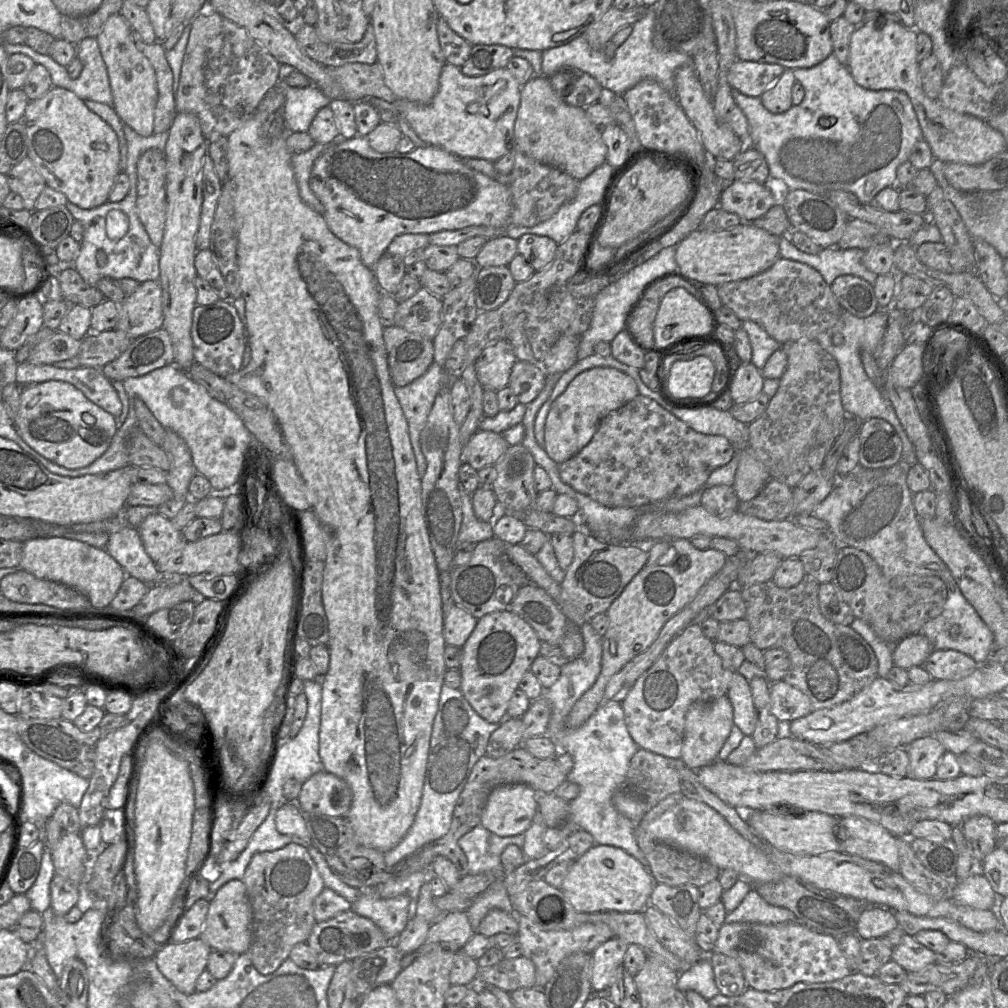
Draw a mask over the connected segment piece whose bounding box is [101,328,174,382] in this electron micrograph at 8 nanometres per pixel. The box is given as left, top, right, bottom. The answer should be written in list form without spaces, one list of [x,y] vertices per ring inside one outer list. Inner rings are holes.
[[[164,328],[133,339],[130,346],[114,361],[101,368],[111,381],[124,381],[174,364],[174,348]]]

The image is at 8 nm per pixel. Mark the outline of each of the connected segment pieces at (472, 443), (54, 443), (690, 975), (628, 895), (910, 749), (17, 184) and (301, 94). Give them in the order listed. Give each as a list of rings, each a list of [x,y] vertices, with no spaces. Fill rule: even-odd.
[[[477,431],[462,449],[462,463],[468,463],[475,470],[495,465],[510,445],[500,433]]]
[[[50,380],[22,387],[15,429],[37,453],[61,467],[79,469],[89,466],[109,448],[118,429],[118,420],[87,399],[75,386],[63,381]]]
[[[704,958],[680,972],[677,989],[684,993],[688,990],[696,991],[707,1001],[720,993],[715,983],[713,967],[709,959]]]
[[[593,845],[577,858],[564,878],[560,890],[576,911],[593,913],[598,911],[642,912],[650,904],[650,897],[656,882],[636,858],[623,849],[610,845]]]
[[[925,736],[913,741],[907,747],[910,778],[929,780],[936,778],[938,764],[947,752],[944,746],[933,736]]]
[[[26,156],[6,174],[6,177],[11,191],[22,197],[24,209],[37,211],[36,200],[47,184],[32,159]]]
[[[280,64],[279,79],[275,88],[281,88],[285,95],[283,117],[288,133],[307,132],[317,112],[328,106],[331,99],[314,85],[292,87],[282,80],[296,69],[287,64]]]

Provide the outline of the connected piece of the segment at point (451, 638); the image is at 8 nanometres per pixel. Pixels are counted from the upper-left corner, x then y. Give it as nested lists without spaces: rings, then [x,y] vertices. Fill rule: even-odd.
[[[453,605],[444,619],[446,645],[462,648],[475,629],[478,620],[464,608]]]

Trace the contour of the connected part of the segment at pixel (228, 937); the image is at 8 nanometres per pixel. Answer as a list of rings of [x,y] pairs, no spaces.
[[[230,880],[208,898],[210,907],[200,939],[212,950],[241,955],[248,951],[252,939],[253,915],[243,880]]]

